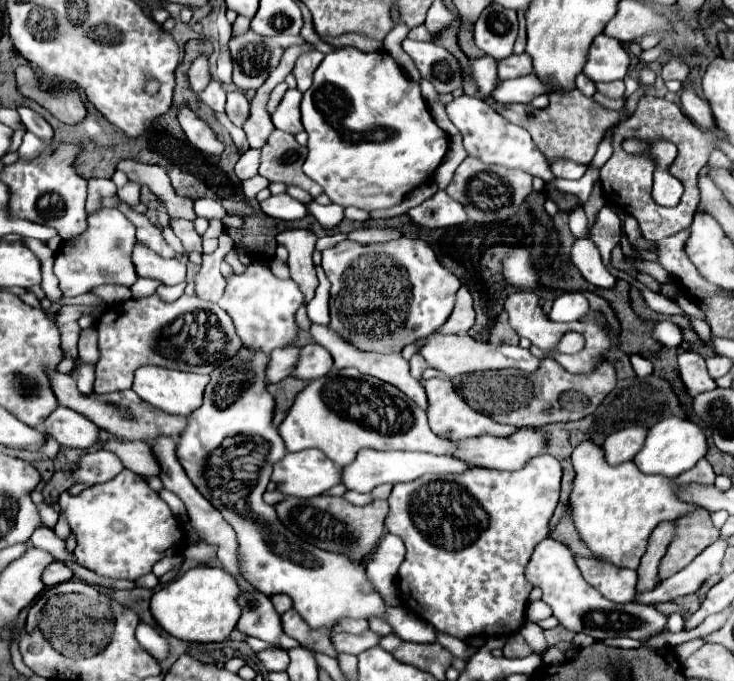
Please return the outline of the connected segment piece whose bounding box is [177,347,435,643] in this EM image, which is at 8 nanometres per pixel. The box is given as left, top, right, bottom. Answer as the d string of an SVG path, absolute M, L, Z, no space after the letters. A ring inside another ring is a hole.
M243 347L233 359L229 359L229 363L225 363L225 367L217 367L217 371L211 373L209 385L205 387L203 405L187 417L187 427L177 439L177 459L183 465L187 477L237 533L237 543L239 543L237 557L239 557L239 569L241 569L243 579L269 597L277 593L289 595L293 599L295 611L303 617L303 621L311 629L331 631L343 619L381 617L393 627L393 633L399 635L403 641L435 643L433 625L425 623L419 615L415 615L413 611L405 607L395 609L395 607L385 605L381 595L373 589L363 563L355 563L347 553L341 555L341 551L337 553L323 551L295 537L289 529L285 529L279 523L273 507L263 503L263 493L269 485L271 467L287 453L285 445L281 443L281 437L277 435L277 429L271 425L275 403L273 403L273 397L265 391L265 359L269 359L269 355L251 353L249 349Z

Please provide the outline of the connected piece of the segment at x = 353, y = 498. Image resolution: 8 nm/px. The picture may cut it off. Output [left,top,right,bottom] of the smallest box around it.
[345,491,373,505]

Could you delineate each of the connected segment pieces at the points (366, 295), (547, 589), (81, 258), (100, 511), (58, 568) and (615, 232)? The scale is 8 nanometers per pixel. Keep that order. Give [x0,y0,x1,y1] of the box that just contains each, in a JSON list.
[[323,237,461,353],[525,539,667,641],[55,209,137,297],[59,469,185,581],[41,563,73,587],[591,205,621,269]]

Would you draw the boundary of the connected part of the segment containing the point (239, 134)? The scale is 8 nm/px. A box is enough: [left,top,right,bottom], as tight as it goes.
[214,112,250,154]

